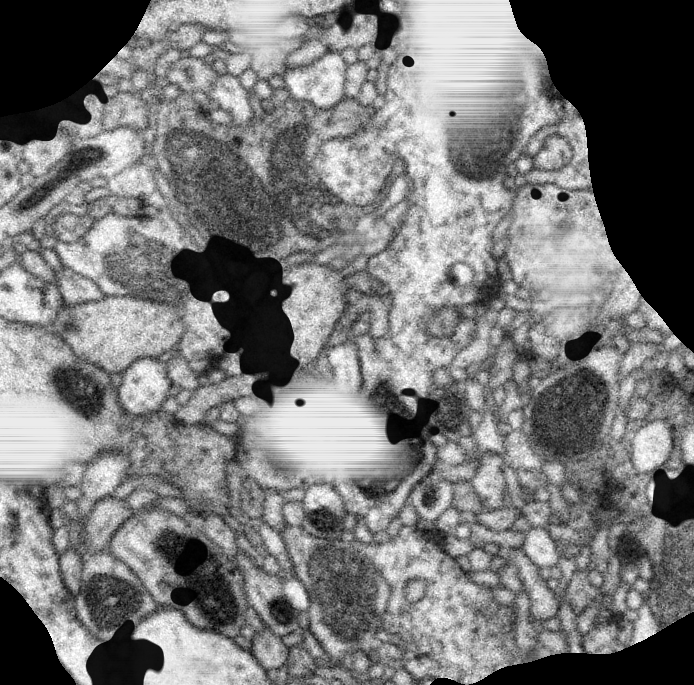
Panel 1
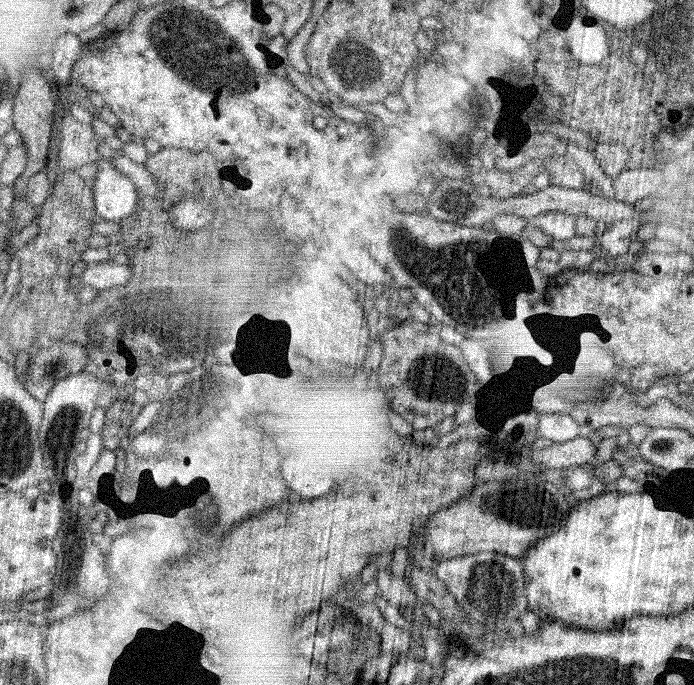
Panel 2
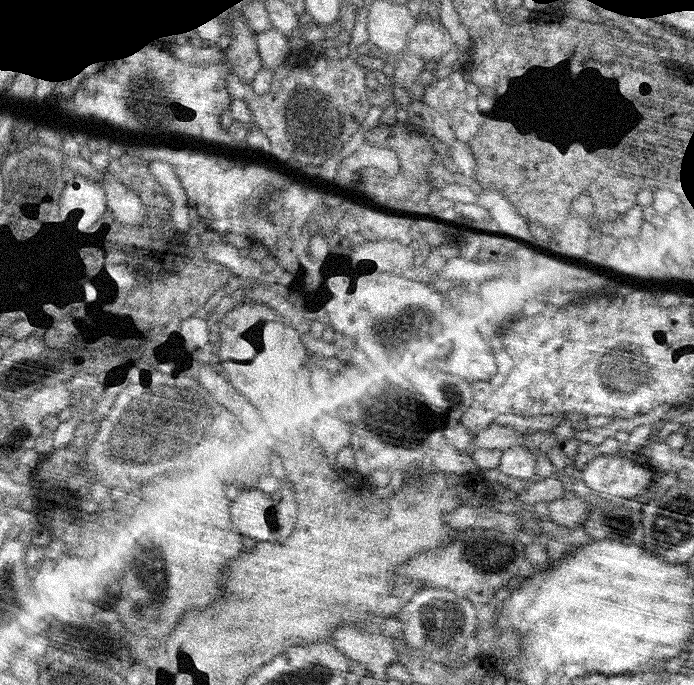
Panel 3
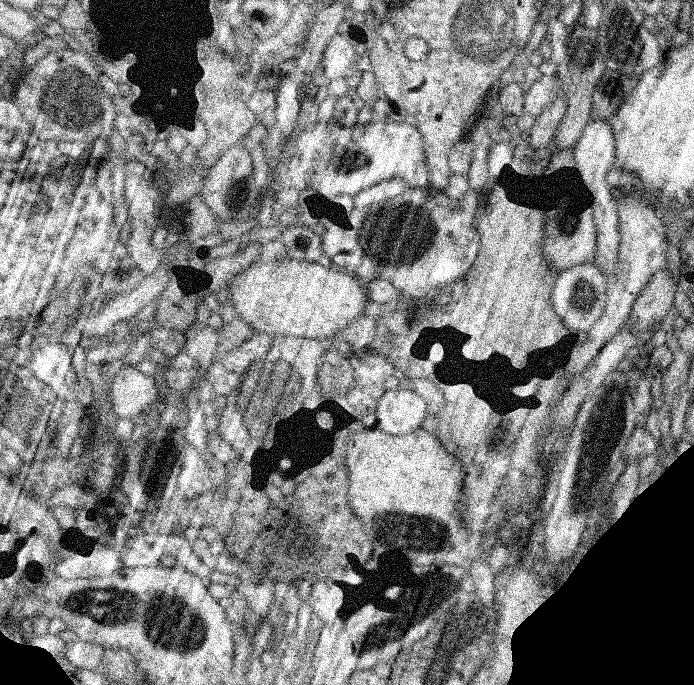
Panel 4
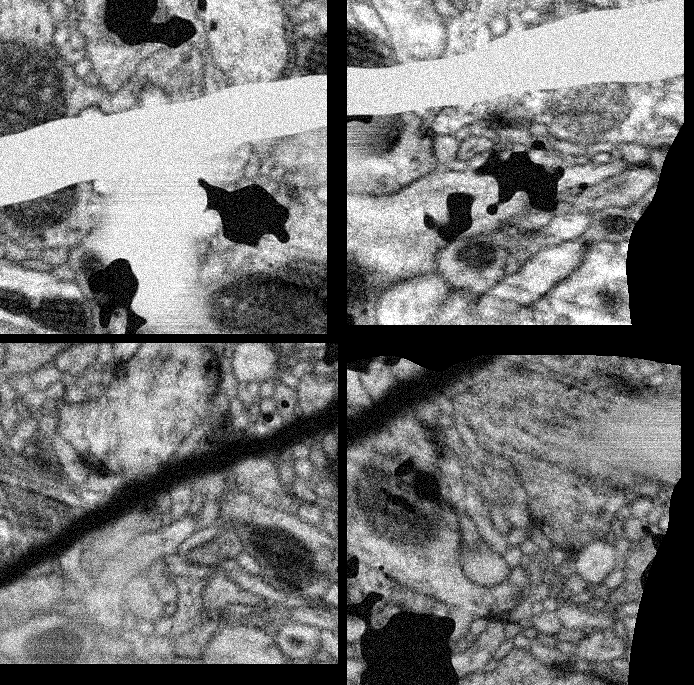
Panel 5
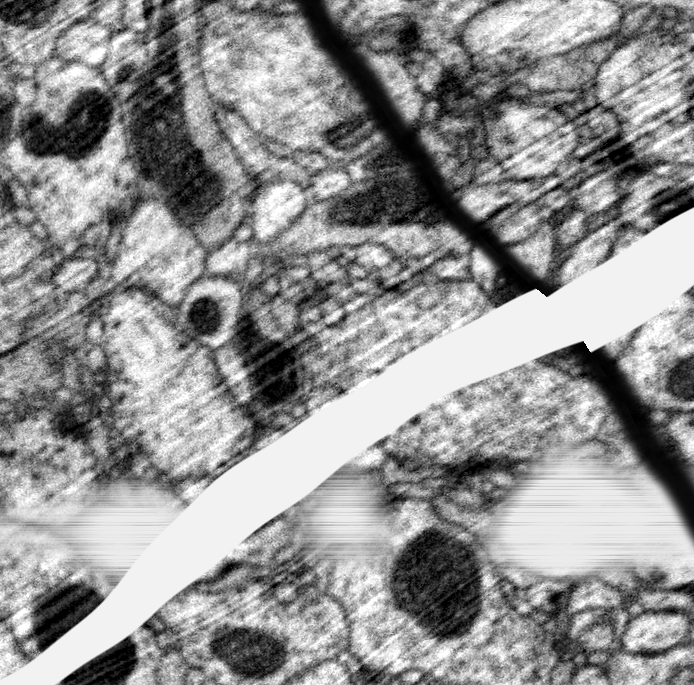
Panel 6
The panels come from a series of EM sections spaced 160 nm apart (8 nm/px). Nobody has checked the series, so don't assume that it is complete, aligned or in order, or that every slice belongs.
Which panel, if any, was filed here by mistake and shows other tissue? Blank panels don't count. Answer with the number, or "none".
6

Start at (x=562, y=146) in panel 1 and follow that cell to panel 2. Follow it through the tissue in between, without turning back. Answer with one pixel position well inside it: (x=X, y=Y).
(x=194, y=76)

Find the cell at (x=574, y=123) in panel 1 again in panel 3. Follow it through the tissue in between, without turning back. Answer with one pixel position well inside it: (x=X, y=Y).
(x=243, y=50)

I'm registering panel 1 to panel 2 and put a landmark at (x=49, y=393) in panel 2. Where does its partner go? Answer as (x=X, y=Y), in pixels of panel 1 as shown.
(x=114, y=134)

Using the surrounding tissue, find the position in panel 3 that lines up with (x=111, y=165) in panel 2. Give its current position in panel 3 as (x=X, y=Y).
(x=71, y=166)

